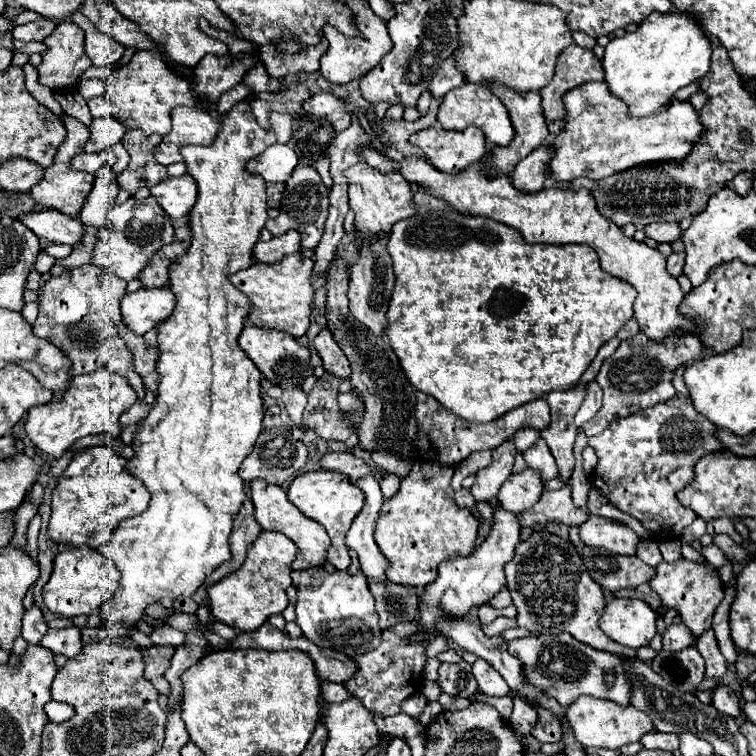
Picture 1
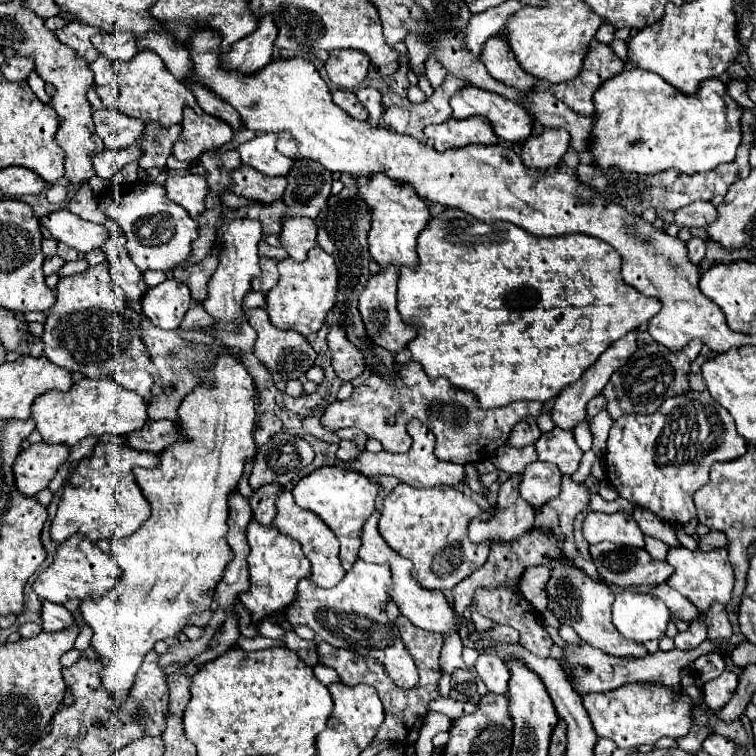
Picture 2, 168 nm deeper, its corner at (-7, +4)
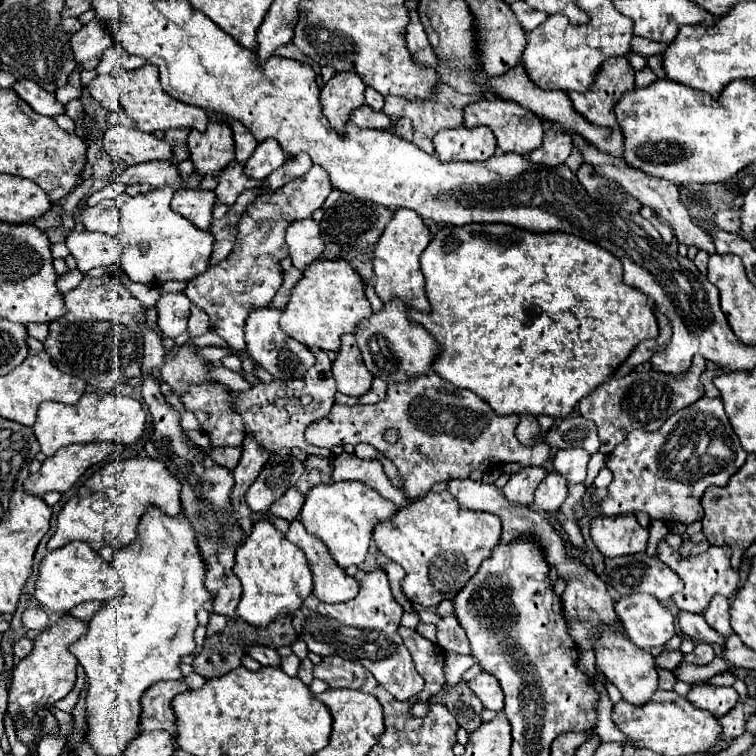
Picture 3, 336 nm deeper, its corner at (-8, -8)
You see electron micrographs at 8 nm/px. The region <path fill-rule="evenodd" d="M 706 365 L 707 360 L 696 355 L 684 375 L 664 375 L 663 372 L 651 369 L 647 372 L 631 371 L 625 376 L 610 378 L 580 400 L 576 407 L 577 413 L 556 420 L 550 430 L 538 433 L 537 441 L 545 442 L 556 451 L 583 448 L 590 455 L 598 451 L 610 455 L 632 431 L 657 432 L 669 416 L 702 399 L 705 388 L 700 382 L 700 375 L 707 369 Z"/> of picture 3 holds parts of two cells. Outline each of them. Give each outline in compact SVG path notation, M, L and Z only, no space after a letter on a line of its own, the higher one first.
M696 355L684 375L664 375L663 372L651 369L647 372L631 371L625 376L610 378L582 398L577 404L576 412L596 424L601 442L599 451L610 455L632 431L657 432L669 416L702 399L705 388L700 382L700 375L707 369L706 365L707 360Z
M578 413L556 420L550 430L538 433L537 441L545 442L556 451L583 448L590 455L596 454L601 445L596 424Z

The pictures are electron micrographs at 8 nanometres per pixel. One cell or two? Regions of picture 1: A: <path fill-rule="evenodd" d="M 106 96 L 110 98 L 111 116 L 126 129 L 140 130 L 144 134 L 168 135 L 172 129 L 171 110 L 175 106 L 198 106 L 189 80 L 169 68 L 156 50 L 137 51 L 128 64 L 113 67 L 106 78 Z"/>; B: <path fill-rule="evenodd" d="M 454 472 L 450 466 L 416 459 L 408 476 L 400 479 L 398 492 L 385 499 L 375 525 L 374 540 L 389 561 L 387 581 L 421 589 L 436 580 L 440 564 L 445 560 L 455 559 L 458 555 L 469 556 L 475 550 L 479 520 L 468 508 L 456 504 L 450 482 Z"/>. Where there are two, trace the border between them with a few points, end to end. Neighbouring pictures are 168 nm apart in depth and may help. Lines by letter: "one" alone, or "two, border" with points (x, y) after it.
A: one
B: one

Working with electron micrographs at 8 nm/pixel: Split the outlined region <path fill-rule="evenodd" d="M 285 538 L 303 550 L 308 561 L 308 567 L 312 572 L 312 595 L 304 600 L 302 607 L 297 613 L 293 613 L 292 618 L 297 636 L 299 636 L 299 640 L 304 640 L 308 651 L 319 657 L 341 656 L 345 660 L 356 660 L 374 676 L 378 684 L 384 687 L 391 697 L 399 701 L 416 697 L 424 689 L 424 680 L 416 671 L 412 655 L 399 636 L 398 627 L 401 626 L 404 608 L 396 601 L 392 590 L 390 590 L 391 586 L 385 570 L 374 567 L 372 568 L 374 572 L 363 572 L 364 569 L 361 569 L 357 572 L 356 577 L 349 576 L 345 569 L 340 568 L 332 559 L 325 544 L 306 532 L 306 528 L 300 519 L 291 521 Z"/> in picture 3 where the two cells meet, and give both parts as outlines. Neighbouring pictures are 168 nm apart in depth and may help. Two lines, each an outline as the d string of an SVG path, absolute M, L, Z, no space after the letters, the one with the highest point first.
M300 519L291 521L289 530L285 533L285 538L290 540L295 546L300 547L306 555L308 567L312 572L313 578L312 595L317 596L320 601L333 604L348 602L348 600L352 600L358 594L360 584L357 577L349 576L346 574L345 569L340 568L336 564L336 561L329 555L328 548L325 547L325 544L321 543L321 540L312 534L308 534Z
M364 569L357 572L360 590L352 600L329 604L310 595L299 611L293 613L292 624L309 652L319 657L341 656L345 660L356 660L391 697L406 701L424 689L424 680L416 671L412 655L398 633L404 608L390 590L385 570L372 569L374 572L363 572Z

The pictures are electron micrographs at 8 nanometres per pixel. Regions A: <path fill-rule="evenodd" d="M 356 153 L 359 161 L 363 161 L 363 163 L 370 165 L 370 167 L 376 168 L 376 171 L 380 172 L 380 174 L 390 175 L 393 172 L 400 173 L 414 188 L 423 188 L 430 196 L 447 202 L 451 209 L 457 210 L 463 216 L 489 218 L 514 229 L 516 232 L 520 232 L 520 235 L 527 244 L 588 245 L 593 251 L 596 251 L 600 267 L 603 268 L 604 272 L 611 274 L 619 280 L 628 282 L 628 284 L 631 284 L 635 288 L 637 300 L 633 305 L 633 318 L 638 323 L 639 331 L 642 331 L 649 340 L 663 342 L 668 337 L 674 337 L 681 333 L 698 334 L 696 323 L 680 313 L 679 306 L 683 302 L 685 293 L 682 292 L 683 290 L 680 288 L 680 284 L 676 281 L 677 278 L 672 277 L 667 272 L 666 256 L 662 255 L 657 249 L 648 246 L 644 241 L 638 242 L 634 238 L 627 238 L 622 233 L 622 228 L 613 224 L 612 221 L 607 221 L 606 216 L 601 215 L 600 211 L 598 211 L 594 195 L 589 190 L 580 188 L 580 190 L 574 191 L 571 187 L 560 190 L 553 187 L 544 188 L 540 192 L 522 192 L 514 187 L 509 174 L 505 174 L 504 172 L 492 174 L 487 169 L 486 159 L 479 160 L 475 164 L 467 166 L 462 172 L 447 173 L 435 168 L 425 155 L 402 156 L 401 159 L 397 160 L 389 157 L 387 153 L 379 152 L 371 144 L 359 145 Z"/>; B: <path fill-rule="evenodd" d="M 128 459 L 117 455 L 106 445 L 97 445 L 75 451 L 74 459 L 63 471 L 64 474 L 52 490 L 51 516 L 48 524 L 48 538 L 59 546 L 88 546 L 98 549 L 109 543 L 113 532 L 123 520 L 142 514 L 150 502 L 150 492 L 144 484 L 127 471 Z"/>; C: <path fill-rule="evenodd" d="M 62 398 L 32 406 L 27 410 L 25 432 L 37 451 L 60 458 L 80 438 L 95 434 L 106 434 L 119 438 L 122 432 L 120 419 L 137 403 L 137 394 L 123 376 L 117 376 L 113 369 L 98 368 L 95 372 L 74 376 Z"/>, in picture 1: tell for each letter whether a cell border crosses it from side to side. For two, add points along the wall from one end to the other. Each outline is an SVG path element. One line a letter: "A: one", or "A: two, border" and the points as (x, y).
A: one
B: one
C: one

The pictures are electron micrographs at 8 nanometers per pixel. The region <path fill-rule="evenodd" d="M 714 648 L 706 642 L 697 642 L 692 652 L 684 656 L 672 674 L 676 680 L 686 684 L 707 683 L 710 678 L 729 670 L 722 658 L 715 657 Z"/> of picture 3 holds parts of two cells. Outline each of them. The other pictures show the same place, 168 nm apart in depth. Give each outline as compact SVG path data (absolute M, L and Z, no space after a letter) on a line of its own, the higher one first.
M697 642L692 652L684 656L684 660L694 665L708 665L715 660L714 648L706 642Z
M715 657L715 660L708 665L694 665L687 660L682 660L674 670L674 678L681 680L686 684L695 685L695 683L707 683L710 678L729 670L728 665L722 658Z

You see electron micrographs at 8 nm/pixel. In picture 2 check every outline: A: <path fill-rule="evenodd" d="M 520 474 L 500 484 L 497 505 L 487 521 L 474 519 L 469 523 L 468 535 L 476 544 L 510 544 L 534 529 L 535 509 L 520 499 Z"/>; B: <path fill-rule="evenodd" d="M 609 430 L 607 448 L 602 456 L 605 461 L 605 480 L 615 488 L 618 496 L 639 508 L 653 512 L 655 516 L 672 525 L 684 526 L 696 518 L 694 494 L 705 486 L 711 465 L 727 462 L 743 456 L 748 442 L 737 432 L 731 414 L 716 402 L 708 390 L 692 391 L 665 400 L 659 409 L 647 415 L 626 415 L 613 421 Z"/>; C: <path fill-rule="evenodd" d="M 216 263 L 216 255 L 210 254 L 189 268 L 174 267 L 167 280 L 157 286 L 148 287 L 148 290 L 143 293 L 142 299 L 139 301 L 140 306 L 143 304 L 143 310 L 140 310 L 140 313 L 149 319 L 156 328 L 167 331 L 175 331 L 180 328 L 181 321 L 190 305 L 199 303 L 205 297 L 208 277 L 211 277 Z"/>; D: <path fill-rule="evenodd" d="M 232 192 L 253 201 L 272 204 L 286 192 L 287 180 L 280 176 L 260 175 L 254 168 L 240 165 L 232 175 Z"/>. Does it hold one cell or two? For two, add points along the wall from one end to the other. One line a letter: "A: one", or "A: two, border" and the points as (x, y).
A: one
B: one
C: two, border (170, 277), (182, 281), (186, 285), (193, 302)
D: one

